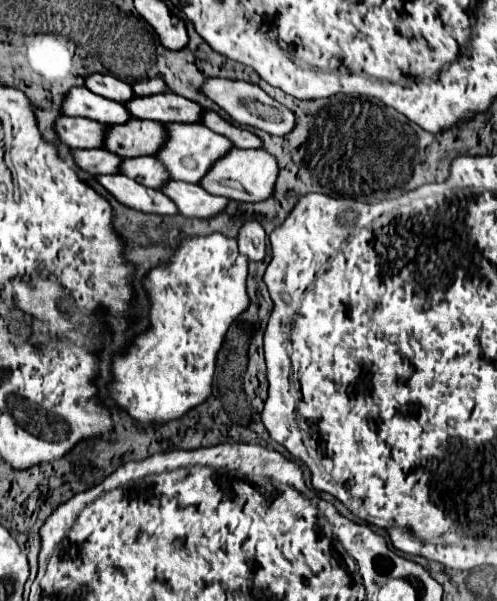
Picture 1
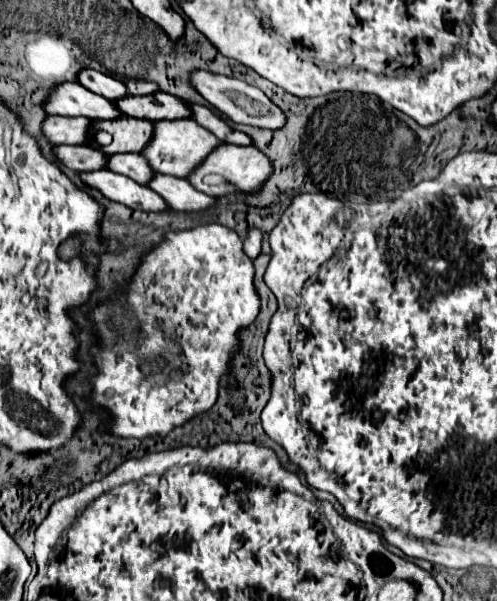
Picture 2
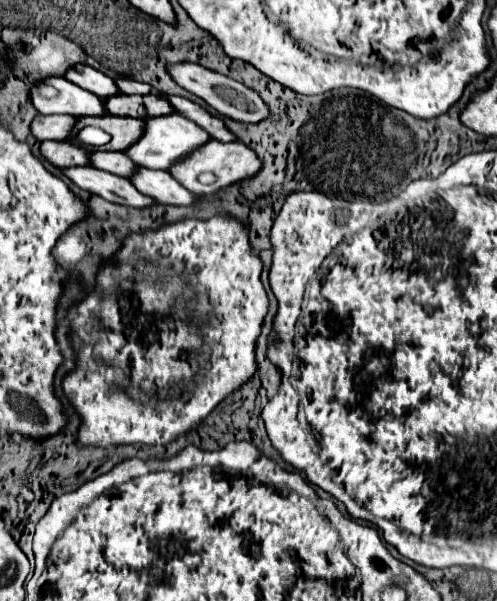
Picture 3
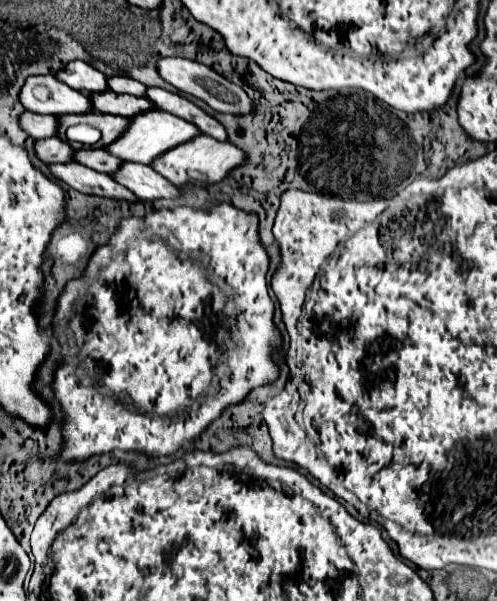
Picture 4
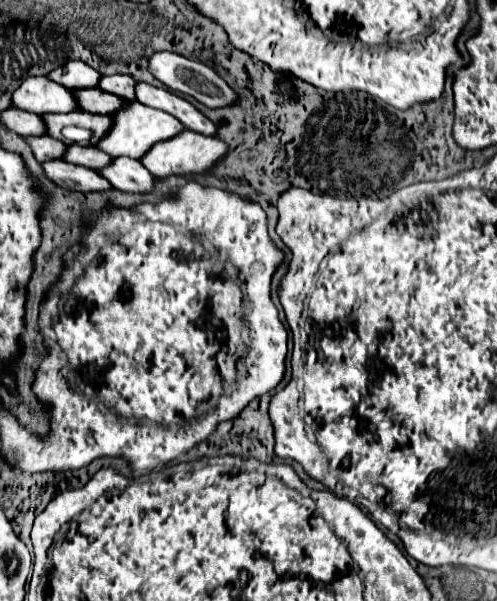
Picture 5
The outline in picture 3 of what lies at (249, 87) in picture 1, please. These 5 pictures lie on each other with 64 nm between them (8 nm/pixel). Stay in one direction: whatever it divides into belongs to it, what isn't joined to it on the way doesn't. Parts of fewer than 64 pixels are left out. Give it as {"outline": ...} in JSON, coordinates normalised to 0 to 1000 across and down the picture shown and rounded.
{"outline":[[[382,103],[338,110],[338,116],[342,116],[342,126],[366,146],[374,146],[378,153],[386,153],[386,156],[402,160],[406,166],[414,166],[447,193],[459,193],[475,203],[495,203],[495,206],[519,206],[523,200],[543,196],[543,180],[531,176],[531,166],[515,153],[507,153],[507,146],[499,146],[499,143],[491,143],[491,140],[483,140],[483,136],[459,130],[459,126],[447,126],[439,120],[406,113],[402,106],[382,106]]]}

